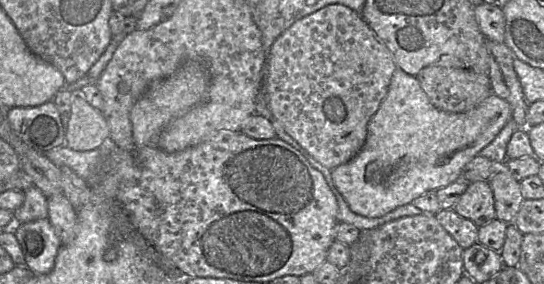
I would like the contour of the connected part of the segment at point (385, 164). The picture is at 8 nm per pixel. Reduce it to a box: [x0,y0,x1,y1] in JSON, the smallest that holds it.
[331,67,511,217]

